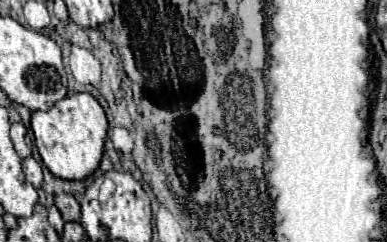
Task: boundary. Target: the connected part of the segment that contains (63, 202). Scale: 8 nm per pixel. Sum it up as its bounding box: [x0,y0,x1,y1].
[55,194,81,222]

